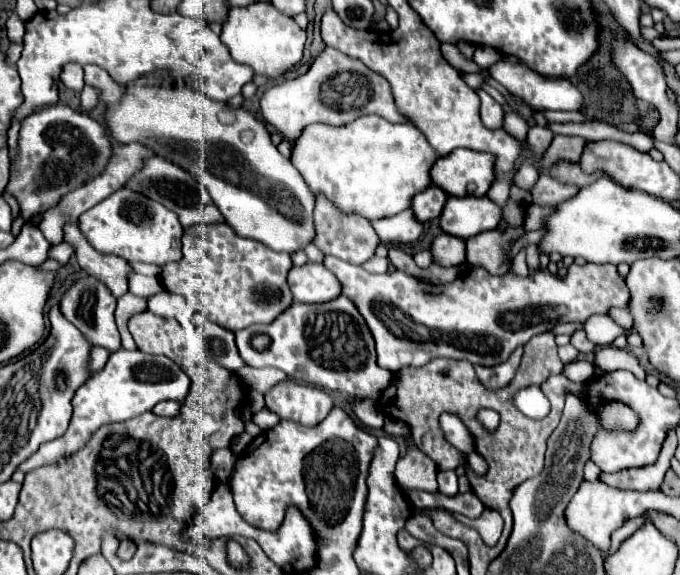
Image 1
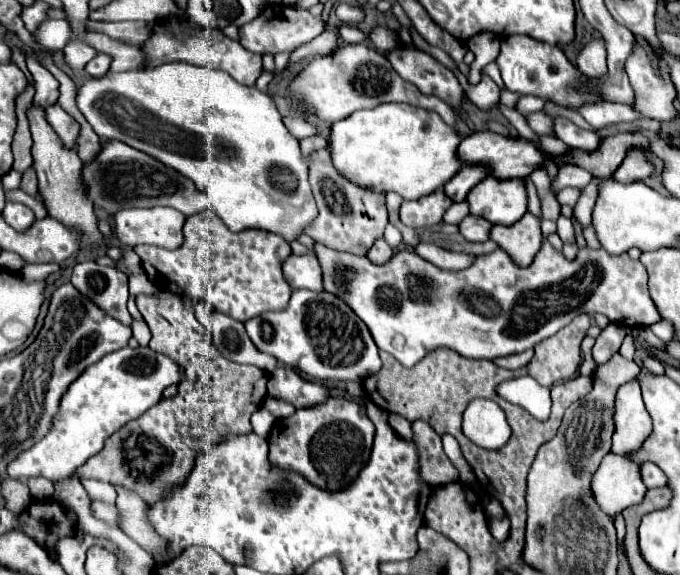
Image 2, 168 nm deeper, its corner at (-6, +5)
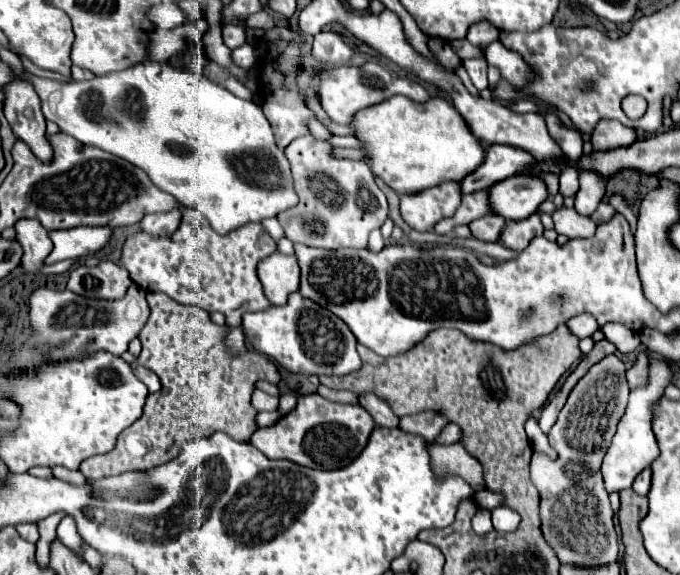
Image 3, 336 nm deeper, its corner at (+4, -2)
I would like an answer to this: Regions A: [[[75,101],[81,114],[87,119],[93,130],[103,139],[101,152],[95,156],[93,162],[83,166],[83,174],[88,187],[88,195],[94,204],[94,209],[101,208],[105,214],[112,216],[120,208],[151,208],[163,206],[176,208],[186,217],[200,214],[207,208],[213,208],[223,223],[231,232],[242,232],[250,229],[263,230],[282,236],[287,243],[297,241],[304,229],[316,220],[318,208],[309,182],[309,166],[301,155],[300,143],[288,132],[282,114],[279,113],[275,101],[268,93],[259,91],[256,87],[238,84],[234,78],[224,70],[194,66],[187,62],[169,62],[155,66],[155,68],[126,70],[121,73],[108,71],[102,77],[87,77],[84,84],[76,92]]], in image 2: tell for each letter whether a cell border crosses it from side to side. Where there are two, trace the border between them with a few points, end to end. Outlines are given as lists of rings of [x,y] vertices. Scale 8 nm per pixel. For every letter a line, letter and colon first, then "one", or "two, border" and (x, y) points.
A: two, border (103, 140), (118, 139), (161, 160), (168, 167), (189, 178), (207, 196), (210, 206)

